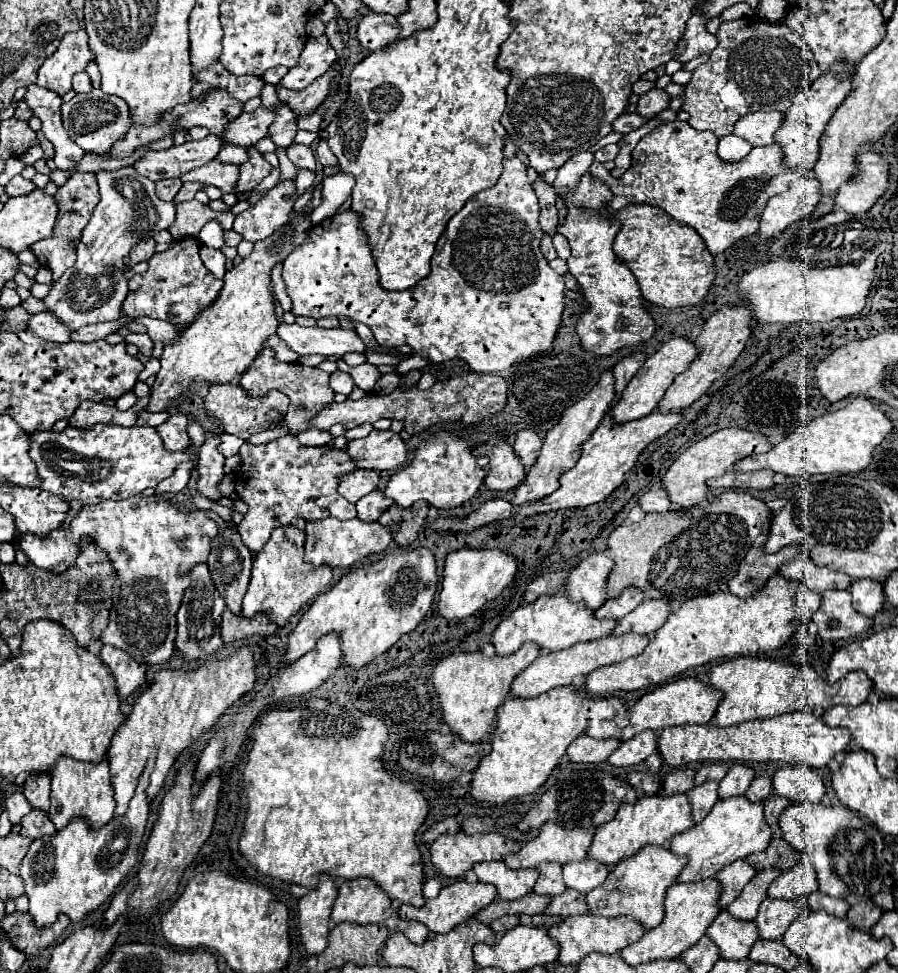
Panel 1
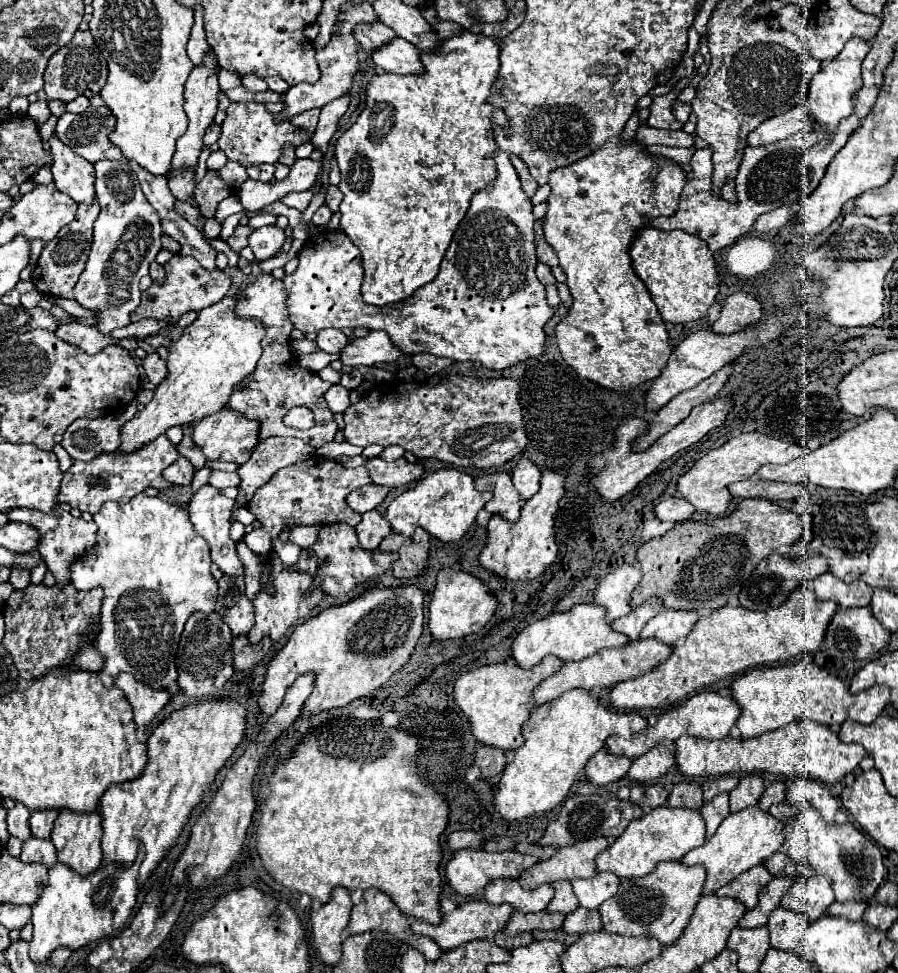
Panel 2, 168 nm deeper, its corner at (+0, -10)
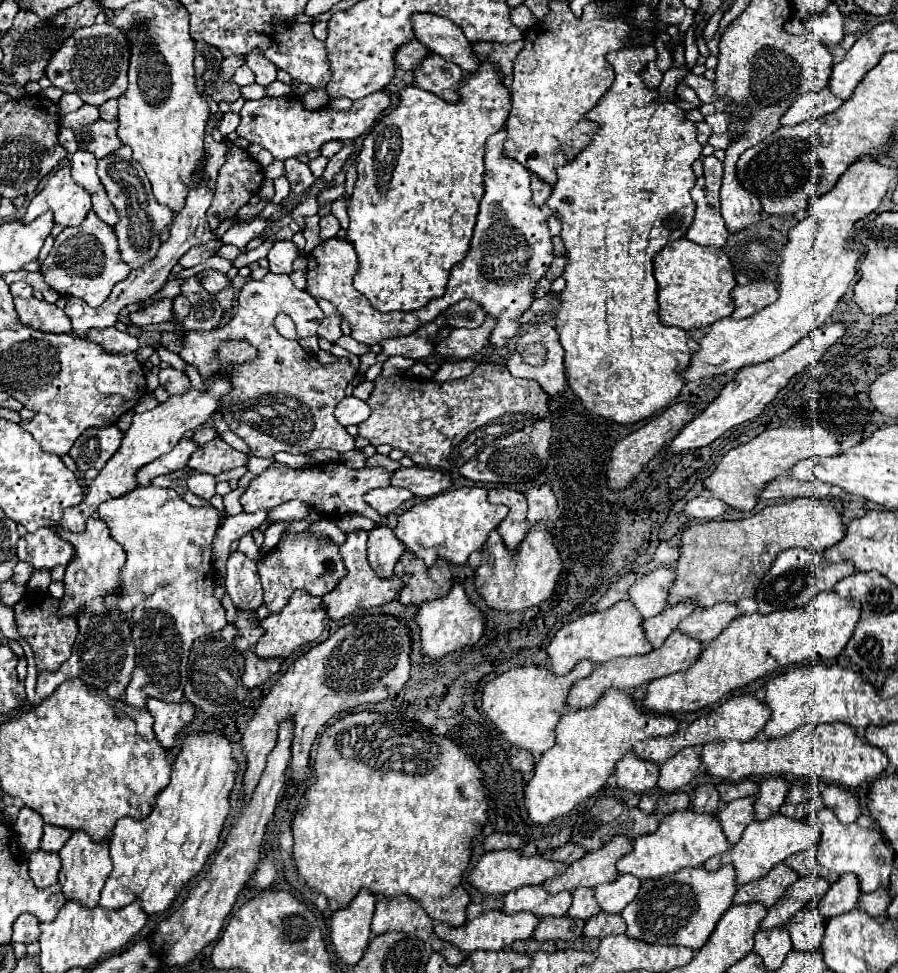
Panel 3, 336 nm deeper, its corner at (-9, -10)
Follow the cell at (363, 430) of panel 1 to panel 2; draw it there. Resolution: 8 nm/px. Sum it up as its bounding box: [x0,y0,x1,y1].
[317,441,363,459]

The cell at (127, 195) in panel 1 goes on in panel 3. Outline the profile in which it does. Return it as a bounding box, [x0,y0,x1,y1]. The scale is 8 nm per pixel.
[98,145,172,269]

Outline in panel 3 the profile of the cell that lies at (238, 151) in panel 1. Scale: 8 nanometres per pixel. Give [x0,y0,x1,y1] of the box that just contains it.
[236,91,392,161]

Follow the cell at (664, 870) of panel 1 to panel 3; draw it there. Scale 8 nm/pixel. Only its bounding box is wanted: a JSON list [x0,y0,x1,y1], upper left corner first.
[622,865,738,951]

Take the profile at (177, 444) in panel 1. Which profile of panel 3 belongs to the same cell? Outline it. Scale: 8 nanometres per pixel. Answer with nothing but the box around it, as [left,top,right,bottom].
[186,475,216,501]

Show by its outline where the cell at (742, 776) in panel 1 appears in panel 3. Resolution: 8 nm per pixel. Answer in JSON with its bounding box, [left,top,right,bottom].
[754,777,788,821]

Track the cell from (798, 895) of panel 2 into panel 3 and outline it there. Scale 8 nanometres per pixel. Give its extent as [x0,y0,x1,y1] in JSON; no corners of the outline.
[820,873,860,919]

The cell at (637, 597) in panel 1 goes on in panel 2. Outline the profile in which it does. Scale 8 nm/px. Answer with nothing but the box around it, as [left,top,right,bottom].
[611,599,663,641]

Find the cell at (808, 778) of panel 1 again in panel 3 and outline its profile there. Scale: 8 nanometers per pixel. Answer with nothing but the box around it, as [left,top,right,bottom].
[822,785,862,825]

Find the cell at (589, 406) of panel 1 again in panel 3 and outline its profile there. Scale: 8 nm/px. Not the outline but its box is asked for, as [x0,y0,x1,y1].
[474,527,562,613]

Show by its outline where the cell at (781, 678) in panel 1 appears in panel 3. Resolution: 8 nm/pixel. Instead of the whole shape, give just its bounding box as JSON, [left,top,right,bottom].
[764,665,880,737]

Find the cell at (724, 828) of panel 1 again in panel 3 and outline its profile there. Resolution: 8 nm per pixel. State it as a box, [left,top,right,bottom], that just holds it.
[704,815,820,885]

